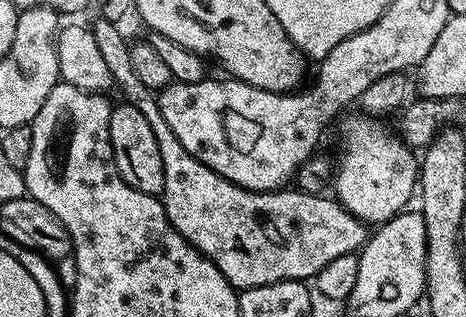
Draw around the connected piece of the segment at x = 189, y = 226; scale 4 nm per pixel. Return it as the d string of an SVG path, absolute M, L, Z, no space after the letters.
M98 17L95 22L89 28L96 39L96 47L104 58L104 67L108 67L114 85L122 88L122 93L126 96L123 98L134 105L136 111L144 115L144 119L148 119L152 127L152 135L156 135L156 143L160 147L160 159L164 163L164 183L160 200L172 227L176 227L176 231L184 235L189 245L197 247L222 272L224 279L228 279L228 283L235 291L260 287L277 281L313 279L328 263L332 263L332 259L340 259L340 255L358 253L361 250L368 236L367 222L355 217L341 201L333 196L330 198L326 197L327 195L304 193L294 187L271 189L269 193L257 193L251 189L241 189L239 185L216 175L216 171L200 163L200 159L196 159L178 142L172 127L164 123L164 115L158 106L155 90L144 87L144 83L140 83L140 78L136 76L136 70L132 67L131 42L126 41L125 35L118 30L119 22L109 21L103 17Z

